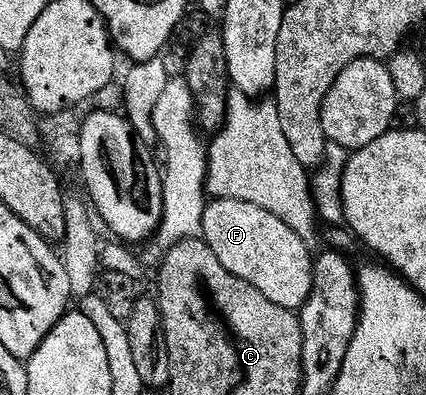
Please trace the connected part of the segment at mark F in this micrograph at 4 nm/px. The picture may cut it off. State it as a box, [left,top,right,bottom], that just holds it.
[202,199,315,310]

